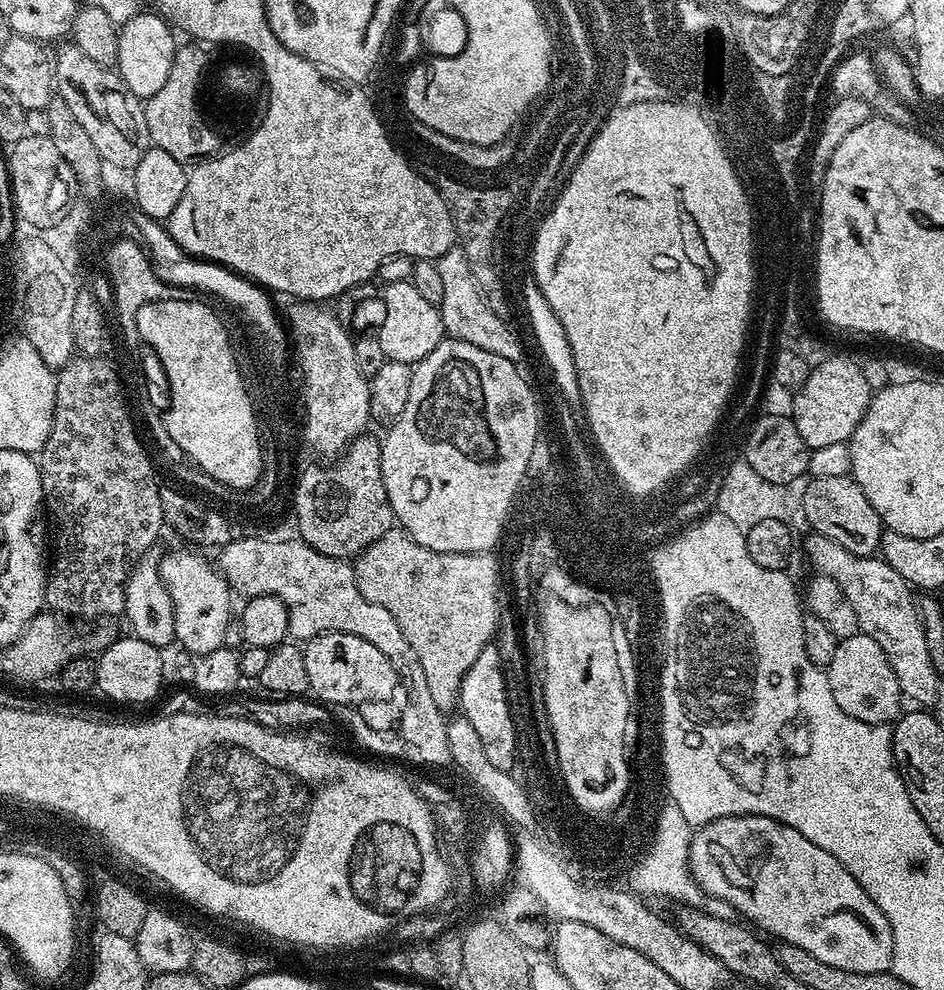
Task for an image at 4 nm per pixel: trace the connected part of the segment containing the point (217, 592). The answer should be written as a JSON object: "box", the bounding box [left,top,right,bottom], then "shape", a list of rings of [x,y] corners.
{"box":[159,548,233,657],"shape":[[[176,548],[163,557],[159,557],[160,580],[172,599],[174,610],[175,643],[181,644],[193,657],[208,655],[212,651],[225,647],[228,636],[228,623],[233,623],[232,596],[223,572],[212,564],[199,551],[188,548]]]}

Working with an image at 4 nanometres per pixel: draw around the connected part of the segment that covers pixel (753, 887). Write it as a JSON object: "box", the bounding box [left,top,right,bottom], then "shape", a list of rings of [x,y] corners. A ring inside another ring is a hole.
{"box":[688,816,894,974],"shape":[[[727,816],[711,820],[698,828],[692,839],[688,867],[705,897],[713,896],[729,904],[745,916],[745,921],[753,920],[757,929],[765,928],[777,936],[777,941],[810,950],[818,962],[854,974],[874,974],[891,969],[894,938],[882,910],[878,910],[866,890],[862,890],[858,878],[854,878],[834,854],[814,846],[806,834],[798,834],[798,830],[789,824],[769,816]]]}

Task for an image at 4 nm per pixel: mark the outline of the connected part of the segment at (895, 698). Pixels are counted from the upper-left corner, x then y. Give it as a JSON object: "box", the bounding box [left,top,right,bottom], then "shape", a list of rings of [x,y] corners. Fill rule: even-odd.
{"box":[826,634,902,724],"shape":[[[857,634],[839,641],[834,650],[834,658],[826,665],[830,694],[834,694],[834,702],[850,718],[858,718],[858,722],[867,724],[887,724],[901,715],[902,695],[895,677],[890,668],[890,661],[882,652],[882,647],[872,637]]]}

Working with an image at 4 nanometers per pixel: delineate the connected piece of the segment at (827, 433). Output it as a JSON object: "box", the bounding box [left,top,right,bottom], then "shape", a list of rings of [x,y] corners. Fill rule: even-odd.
{"box":[790,356,873,449],"shape":[[[828,356],[809,371],[806,382],[793,399],[790,415],[809,449],[847,442],[852,439],[858,422],[862,422],[873,395],[857,361],[847,360],[844,356]]]}

